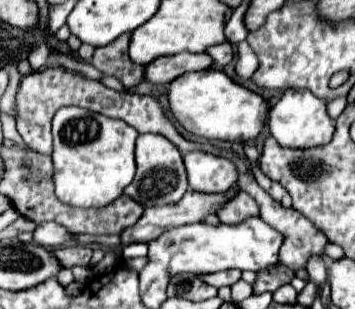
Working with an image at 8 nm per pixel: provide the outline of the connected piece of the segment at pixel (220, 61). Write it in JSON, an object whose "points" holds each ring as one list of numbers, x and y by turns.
{"points":[[224,42,224,44,218,44,218,46,210,46,210,50,206,50,206,54,210,54,210,58,214,58,214,64,218,68,222,68,222,66,232,62,234,48,232,48,232,44]]}

